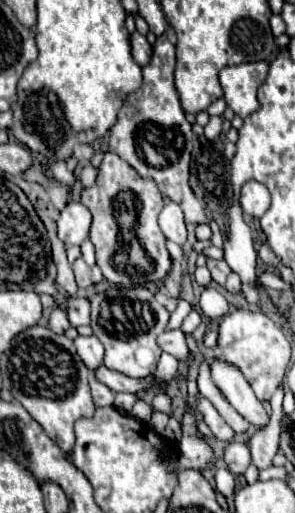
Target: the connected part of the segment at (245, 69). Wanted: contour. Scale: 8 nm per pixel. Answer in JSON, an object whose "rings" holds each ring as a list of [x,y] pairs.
{"rings":[[[244,62],[238,66],[226,66],[220,72],[220,84],[228,108],[246,118],[260,108],[256,92],[268,76],[268,62]]]}

